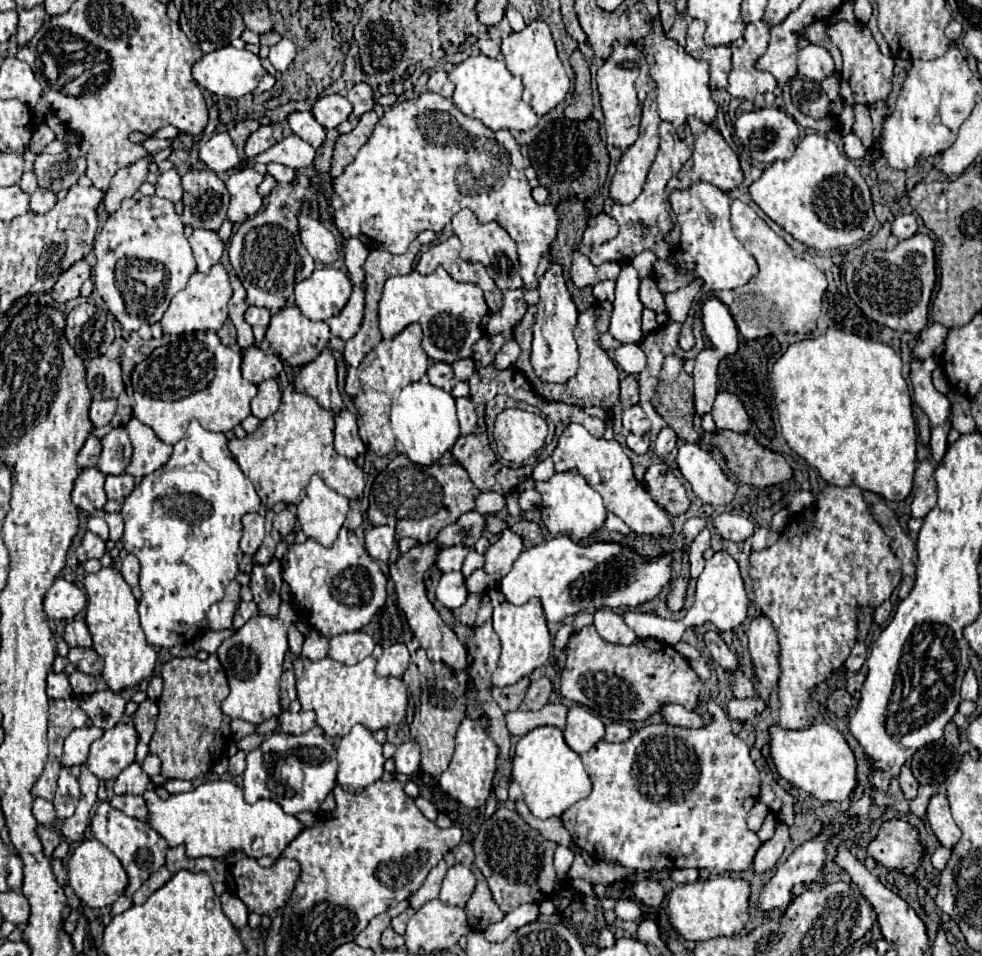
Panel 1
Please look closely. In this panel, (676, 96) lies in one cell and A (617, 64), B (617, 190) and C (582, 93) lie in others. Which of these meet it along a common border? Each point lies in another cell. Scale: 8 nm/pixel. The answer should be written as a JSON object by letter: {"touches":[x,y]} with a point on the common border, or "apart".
{"A":{"touches":[647,64]},"B":{"touches":[657,110]},"C":"apart"}

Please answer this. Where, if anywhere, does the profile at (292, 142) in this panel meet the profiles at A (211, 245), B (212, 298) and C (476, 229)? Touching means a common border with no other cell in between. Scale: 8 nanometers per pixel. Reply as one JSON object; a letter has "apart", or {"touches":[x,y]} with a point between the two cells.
{"A":"apart","B":"apart","C":"apart"}

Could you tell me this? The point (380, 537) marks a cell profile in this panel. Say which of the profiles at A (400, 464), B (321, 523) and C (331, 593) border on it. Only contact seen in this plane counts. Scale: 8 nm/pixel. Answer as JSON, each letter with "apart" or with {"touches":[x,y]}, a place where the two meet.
{"A":{"touches":[387,525]},"B":"apart","C":{"touches":[370,555]}}

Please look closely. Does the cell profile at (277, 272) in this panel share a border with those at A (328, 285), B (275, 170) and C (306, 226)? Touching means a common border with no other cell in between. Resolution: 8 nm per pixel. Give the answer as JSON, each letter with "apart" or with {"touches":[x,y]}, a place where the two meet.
{"A":{"touches":[302,281]},"B":{"touches":[286,182]},"C":{"touches":[302,242]}}

